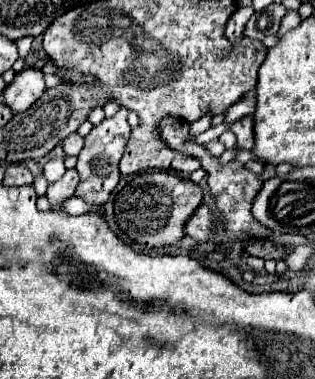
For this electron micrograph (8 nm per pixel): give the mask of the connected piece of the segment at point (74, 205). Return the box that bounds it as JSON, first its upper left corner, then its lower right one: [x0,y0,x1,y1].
[61,197,101,215]

